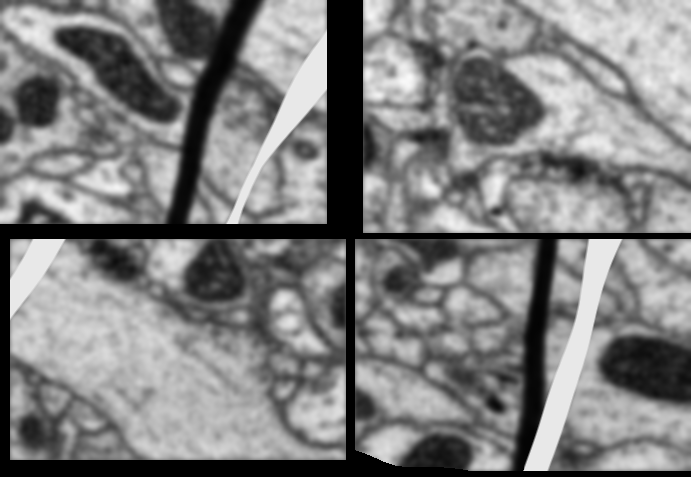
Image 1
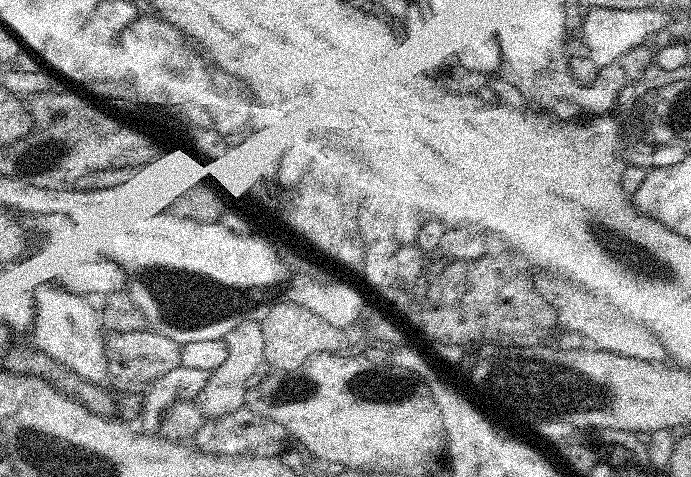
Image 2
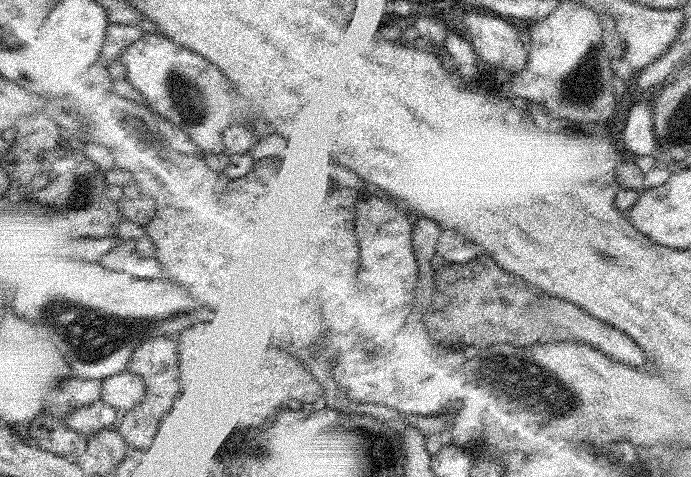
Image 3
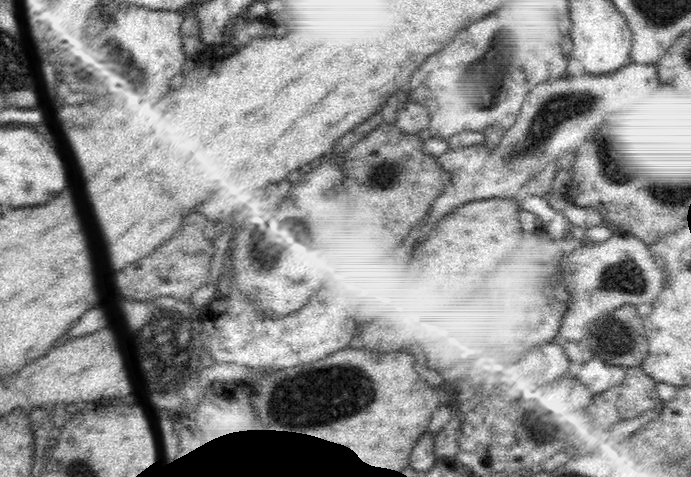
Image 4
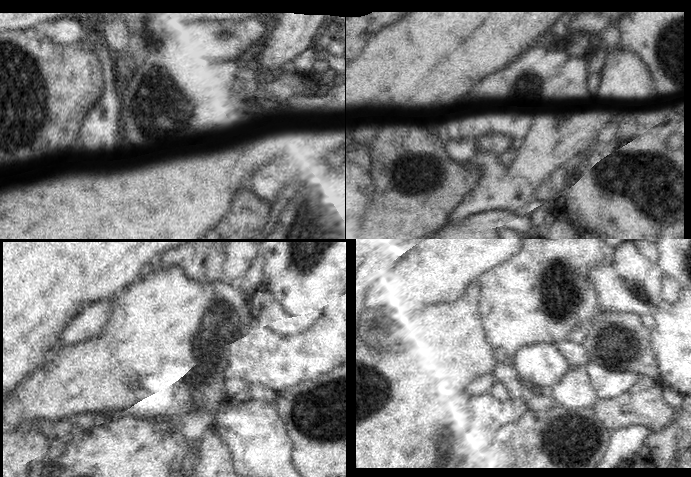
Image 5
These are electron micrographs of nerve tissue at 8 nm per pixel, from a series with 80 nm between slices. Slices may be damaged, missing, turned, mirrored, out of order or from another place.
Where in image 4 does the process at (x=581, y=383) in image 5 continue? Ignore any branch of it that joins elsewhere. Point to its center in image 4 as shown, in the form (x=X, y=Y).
(x=565, y=395)

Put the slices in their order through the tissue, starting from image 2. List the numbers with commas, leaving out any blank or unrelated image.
2, 3, 1, 4, 5

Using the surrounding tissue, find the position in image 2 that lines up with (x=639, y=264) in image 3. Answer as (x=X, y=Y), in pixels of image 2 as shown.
(x=656, y=258)

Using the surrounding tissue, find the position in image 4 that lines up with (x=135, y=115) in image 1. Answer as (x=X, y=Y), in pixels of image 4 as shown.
(x=530, y=166)

